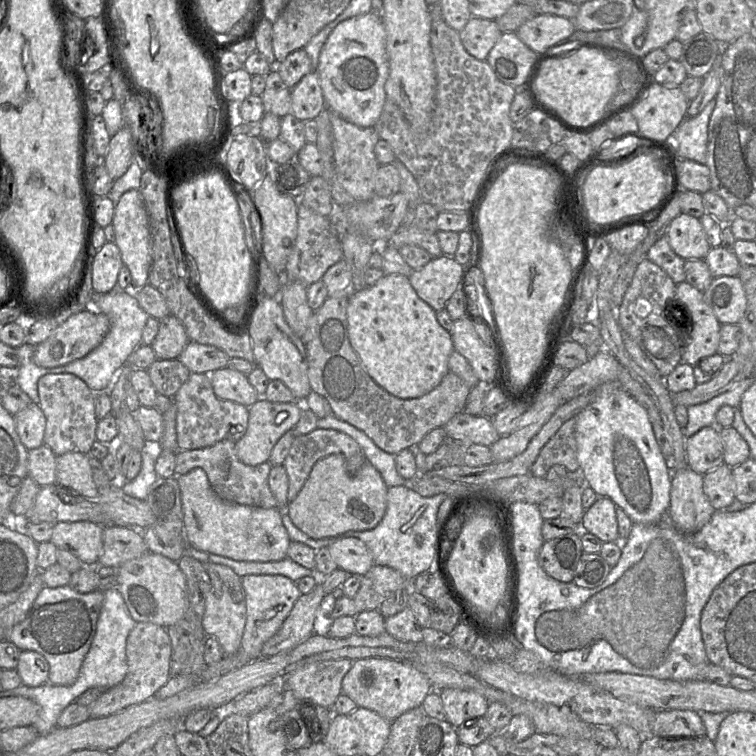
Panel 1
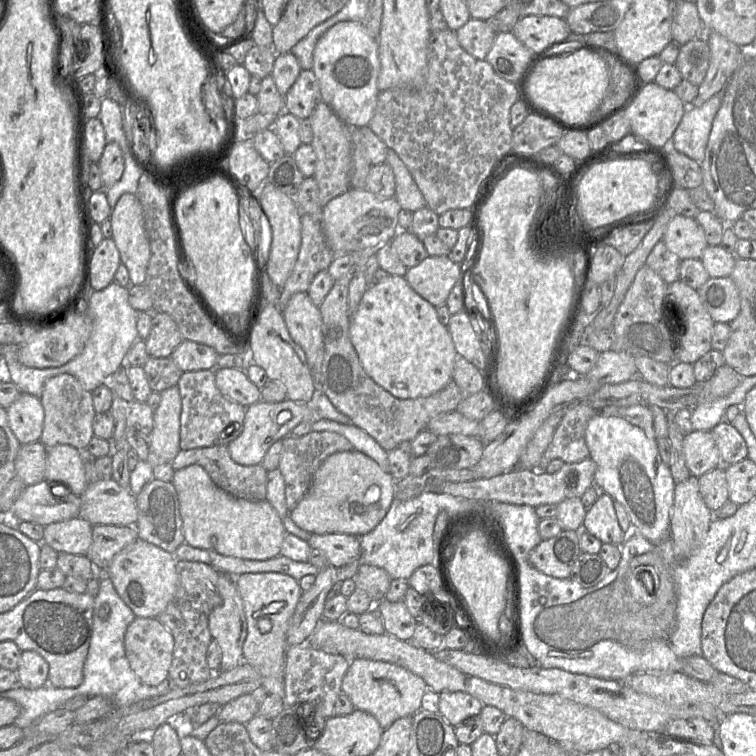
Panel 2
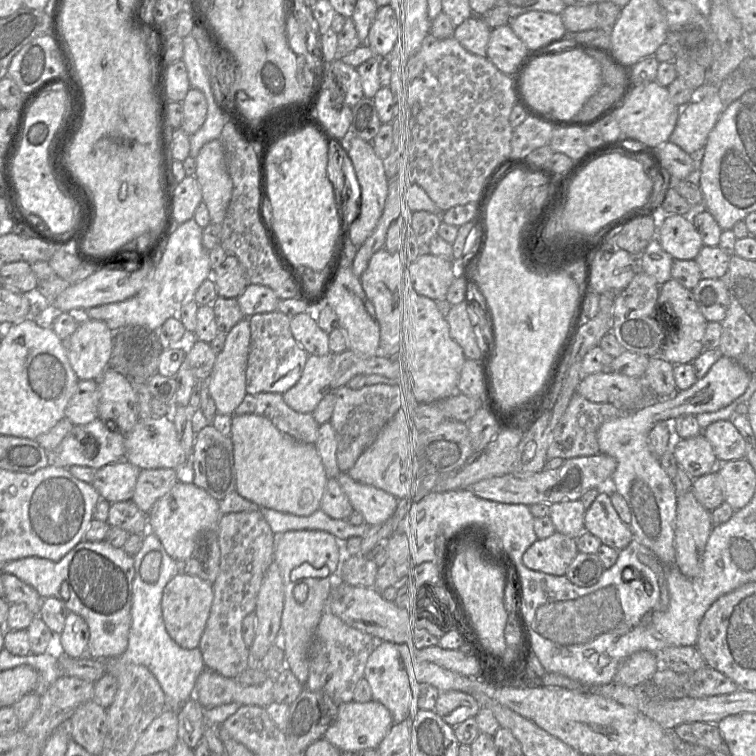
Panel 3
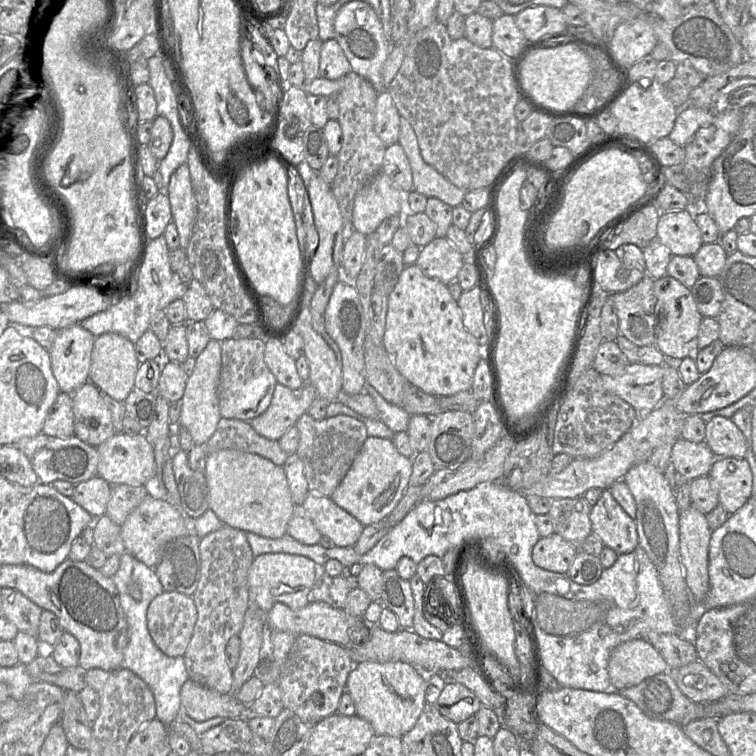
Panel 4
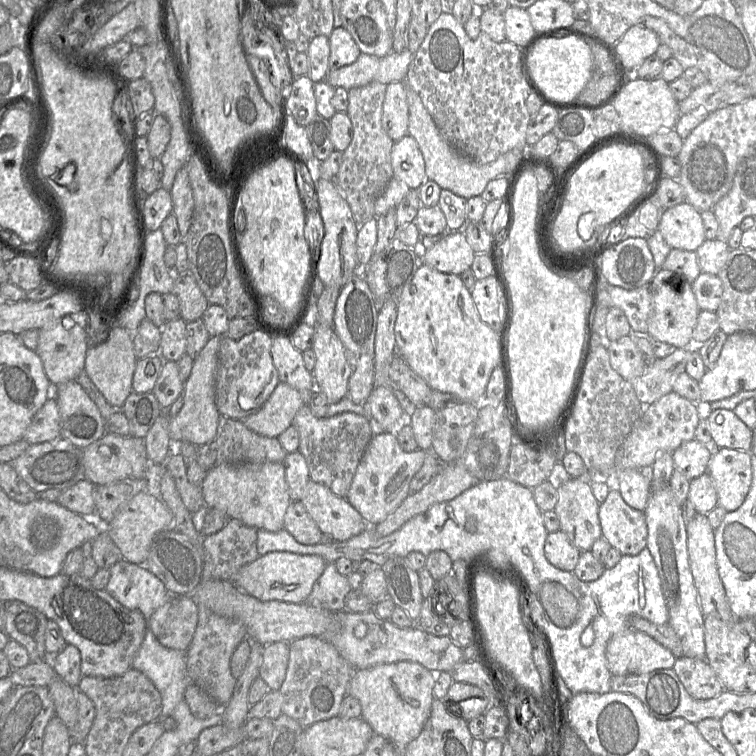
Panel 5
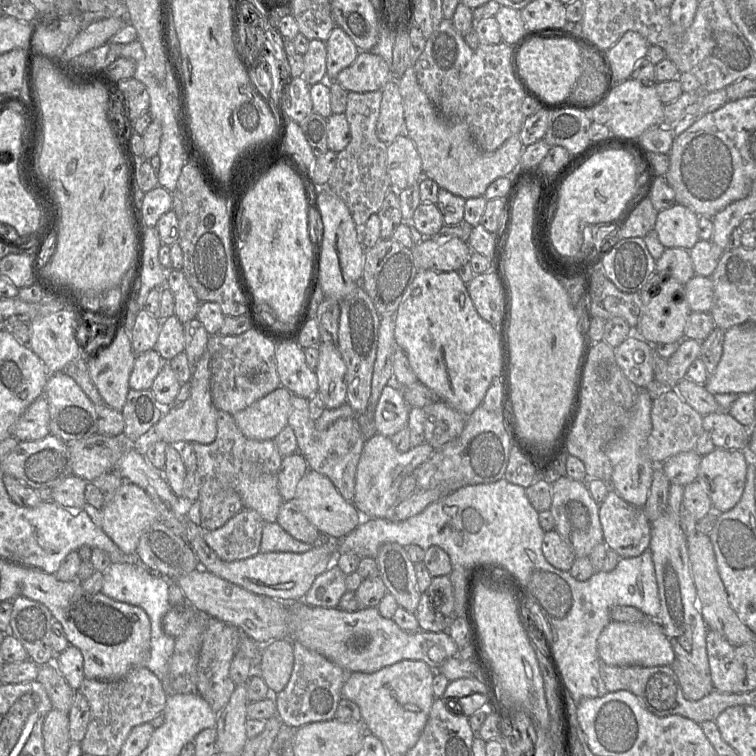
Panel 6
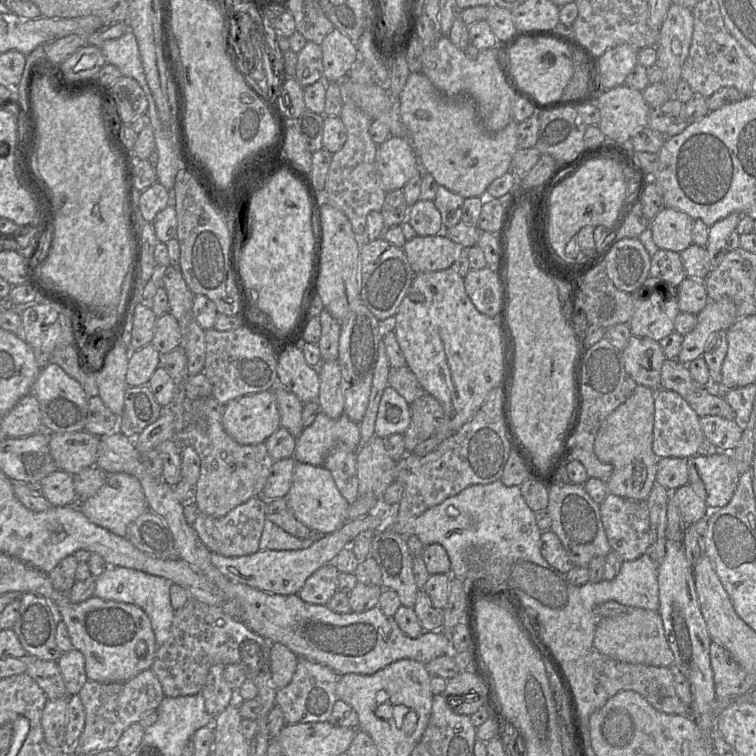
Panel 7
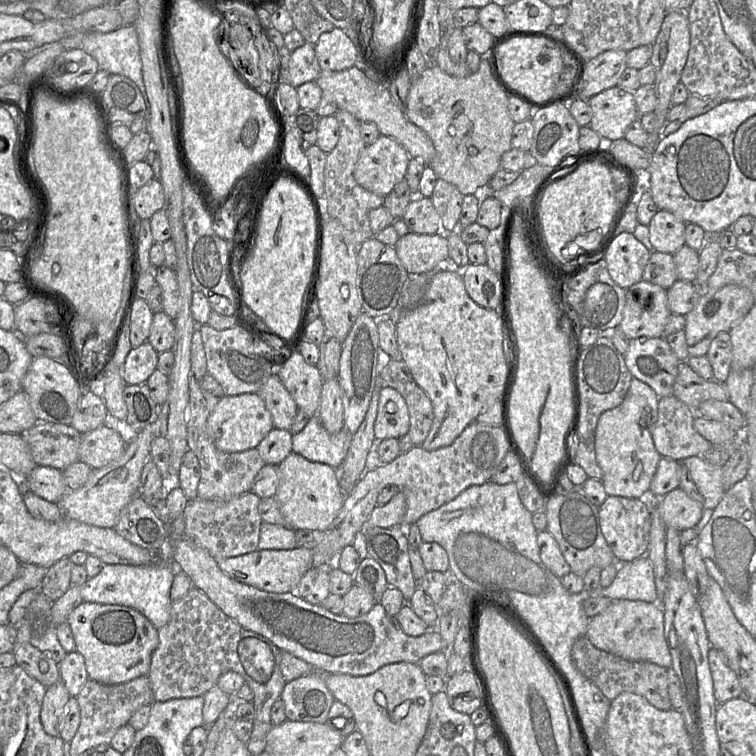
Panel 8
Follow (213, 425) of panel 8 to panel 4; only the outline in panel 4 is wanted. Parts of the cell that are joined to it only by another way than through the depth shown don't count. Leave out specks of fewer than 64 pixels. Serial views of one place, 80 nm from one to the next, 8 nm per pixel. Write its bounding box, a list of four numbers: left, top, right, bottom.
[248,381,317,440]

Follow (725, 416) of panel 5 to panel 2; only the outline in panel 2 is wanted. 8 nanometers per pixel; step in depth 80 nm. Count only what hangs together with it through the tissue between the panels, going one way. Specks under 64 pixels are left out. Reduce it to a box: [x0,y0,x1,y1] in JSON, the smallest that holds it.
[712,421,748,465]

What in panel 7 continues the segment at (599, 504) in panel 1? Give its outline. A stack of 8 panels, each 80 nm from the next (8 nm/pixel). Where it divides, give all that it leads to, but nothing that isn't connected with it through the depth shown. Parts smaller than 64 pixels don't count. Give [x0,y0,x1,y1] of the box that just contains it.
[600,492,651,561]

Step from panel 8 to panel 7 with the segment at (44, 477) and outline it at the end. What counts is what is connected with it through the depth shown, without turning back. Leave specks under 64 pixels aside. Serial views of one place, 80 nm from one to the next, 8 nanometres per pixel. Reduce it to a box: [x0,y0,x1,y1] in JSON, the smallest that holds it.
[40,470,79,506]

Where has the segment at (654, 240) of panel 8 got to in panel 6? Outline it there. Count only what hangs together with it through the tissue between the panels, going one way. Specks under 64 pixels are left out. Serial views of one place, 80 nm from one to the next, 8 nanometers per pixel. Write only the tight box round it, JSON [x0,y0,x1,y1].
[655,203,700,250]

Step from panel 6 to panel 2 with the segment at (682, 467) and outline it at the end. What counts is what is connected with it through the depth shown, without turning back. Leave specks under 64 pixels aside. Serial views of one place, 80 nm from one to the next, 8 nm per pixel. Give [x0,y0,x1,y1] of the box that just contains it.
[683,430,722,477]

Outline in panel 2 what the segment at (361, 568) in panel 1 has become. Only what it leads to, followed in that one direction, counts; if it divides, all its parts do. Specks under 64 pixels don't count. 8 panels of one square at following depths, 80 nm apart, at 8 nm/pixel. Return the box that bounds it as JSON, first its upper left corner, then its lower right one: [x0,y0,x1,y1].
[307,533,361,567]

